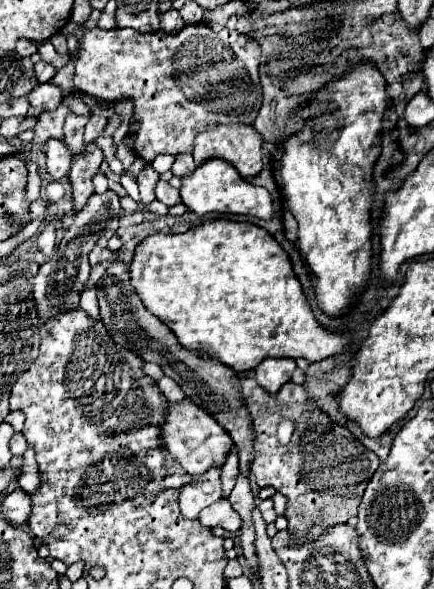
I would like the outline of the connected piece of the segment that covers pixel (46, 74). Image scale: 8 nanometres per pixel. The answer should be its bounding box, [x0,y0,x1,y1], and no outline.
[34,61,56,83]

